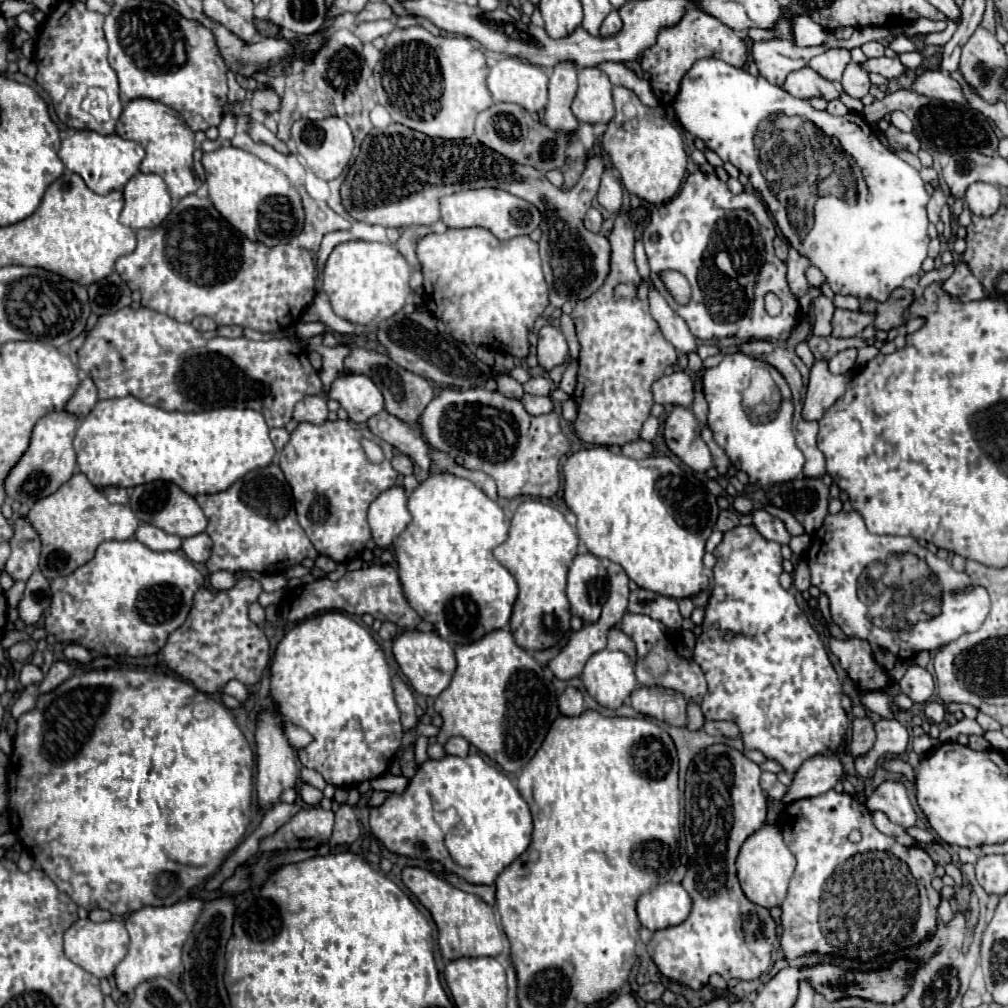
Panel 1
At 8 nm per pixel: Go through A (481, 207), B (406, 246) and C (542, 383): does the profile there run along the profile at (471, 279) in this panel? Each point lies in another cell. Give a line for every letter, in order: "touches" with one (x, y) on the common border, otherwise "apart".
A: touches (488, 230)
B: touches (416, 247)
C: apart

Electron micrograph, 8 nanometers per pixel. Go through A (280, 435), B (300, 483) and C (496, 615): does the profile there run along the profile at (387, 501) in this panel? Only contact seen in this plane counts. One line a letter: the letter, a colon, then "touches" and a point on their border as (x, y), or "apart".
A: apart
B: touches (368, 509)
C: touches (407, 524)

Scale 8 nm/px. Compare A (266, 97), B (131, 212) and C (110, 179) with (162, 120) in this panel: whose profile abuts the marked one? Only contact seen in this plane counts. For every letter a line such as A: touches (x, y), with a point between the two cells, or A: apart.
A: apart
B: touches (160, 176)
C: touches (136, 142)

